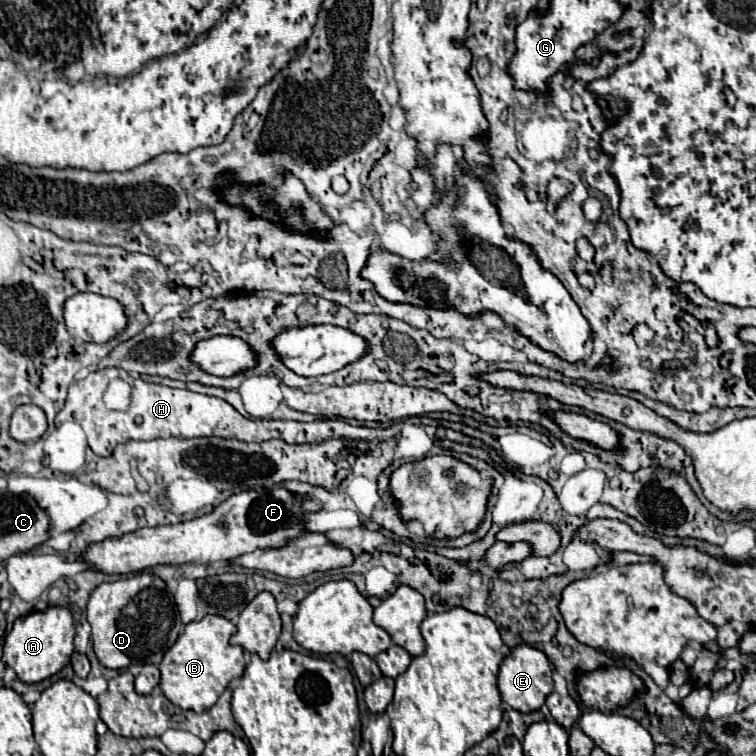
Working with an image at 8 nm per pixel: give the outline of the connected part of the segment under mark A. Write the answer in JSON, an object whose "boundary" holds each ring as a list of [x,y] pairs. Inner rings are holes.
{"boundary":[[[50,605],[46,611],[32,611],[14,621],[4,643],[4,663],[12,667],[20,681],[36,683],[52,677],[70,663],[74,651],[74,621],[68,609]]]}

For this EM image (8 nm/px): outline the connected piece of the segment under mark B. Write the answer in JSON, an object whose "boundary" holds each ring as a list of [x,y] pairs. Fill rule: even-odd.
{"boundary":[[[206,615],[200,621],[192,621],[184,627],[160,663],[158,687],[170,703],[180,709],[202,713],[216,703],[216,699],[234,677],[240,677],[244,673],[244,649],[240,645],[230,645],[232,633],[236,633],[236,625],[232,625],[222,615]]]}

